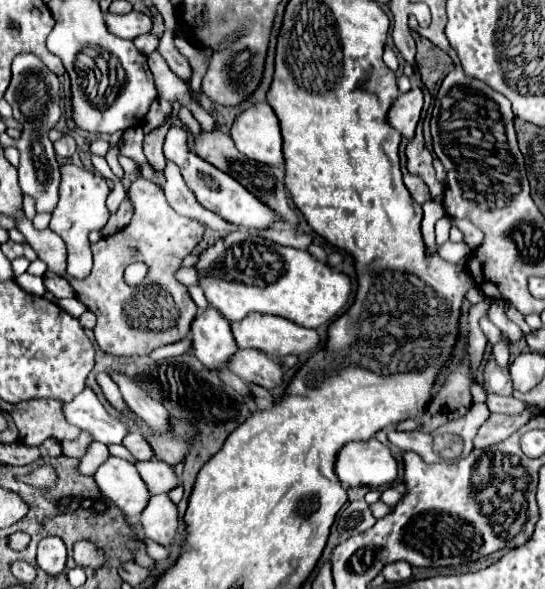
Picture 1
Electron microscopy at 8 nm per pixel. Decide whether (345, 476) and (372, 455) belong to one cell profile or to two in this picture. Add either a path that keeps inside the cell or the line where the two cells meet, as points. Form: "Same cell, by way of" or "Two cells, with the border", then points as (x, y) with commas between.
Same cell, by way of (358, 461)

